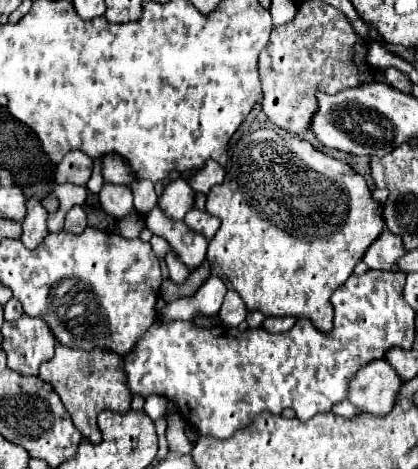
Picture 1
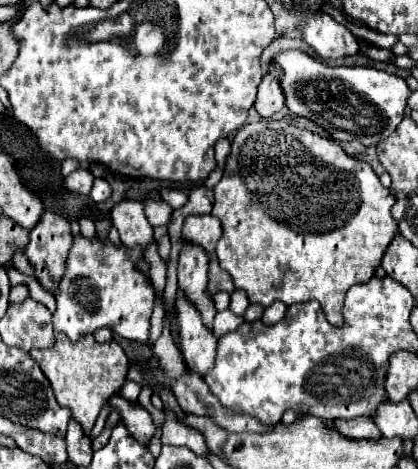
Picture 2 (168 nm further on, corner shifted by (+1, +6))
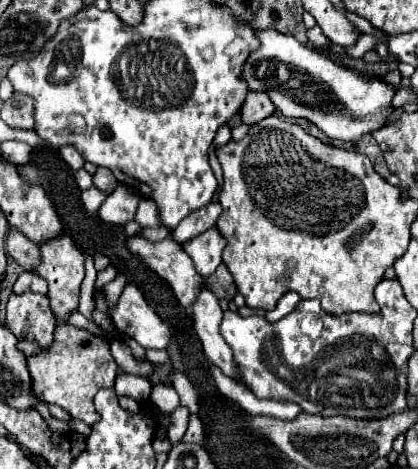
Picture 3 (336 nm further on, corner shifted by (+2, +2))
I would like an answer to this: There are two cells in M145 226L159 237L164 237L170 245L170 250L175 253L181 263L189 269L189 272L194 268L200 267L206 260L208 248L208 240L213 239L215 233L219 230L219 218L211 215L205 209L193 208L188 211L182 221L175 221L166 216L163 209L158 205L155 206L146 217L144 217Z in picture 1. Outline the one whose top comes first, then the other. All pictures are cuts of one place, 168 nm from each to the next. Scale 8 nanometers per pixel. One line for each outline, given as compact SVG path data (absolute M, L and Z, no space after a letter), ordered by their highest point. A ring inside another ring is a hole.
M158 205L144 219L145 226L152 233L167 240L170 250L184 263L189 272L204 263L208 248L206 237L186 227L185 222L170 219Z
M200 208L188 211L182 221L185 222L186 227L201 234L202 237L206 237L207 240L213 239L220 227L219 218Z

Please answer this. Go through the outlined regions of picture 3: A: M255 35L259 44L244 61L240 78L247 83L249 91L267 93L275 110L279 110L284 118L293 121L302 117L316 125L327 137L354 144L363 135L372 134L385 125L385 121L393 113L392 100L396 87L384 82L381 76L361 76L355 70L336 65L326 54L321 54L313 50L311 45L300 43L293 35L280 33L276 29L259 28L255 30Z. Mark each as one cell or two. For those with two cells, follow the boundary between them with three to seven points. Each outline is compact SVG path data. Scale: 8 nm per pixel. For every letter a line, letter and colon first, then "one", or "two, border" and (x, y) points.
A: one

